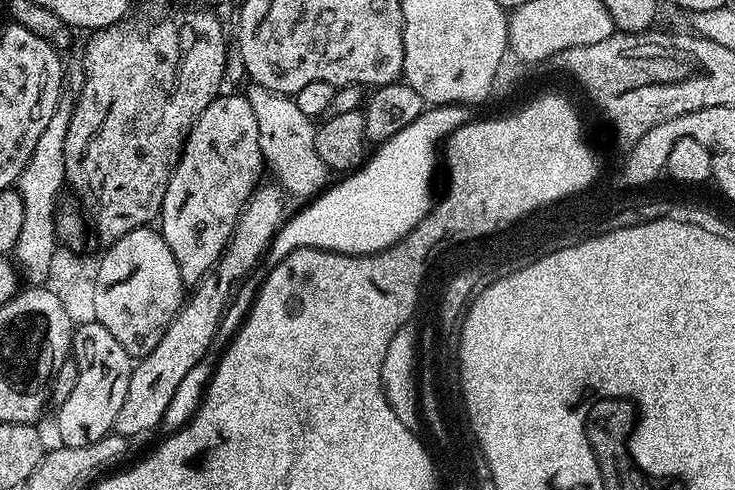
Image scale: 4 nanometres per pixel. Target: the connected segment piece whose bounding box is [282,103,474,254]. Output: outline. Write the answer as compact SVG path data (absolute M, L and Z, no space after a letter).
M442 104L436 107L425 107L424 113L406 130L398 130L394 138L383 141L376 153L369 155L355 172L345 175L341 184L333 183L327 190L320 192L311 202L305 203L301 212L296 212L283 221L282 228L288 232L308 232L308 237L302 240L306 248L326 248L330 252L351 252L363 254L366 252L380 252L396 244L422 222L434 203L432 196L432 171L438 168L438 149L445 143L446 137L473 119L471 107L464 104Z

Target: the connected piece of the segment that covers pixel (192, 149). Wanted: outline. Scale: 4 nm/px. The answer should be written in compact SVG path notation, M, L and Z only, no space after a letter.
M244 94L217 96L190 130L158 217L159 234L178 262L184 285L195 286L220 261L244 207L262 183L263 172L266 165L258 140L258 121L250 102Z

